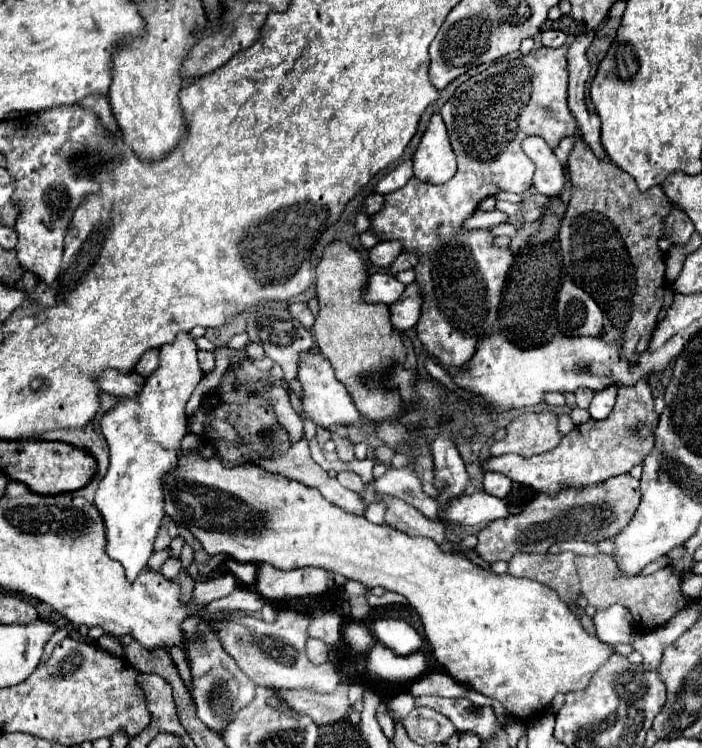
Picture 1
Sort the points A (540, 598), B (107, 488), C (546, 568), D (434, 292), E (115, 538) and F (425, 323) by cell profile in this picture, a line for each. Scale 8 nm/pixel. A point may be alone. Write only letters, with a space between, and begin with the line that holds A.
A
B E
C
D F

